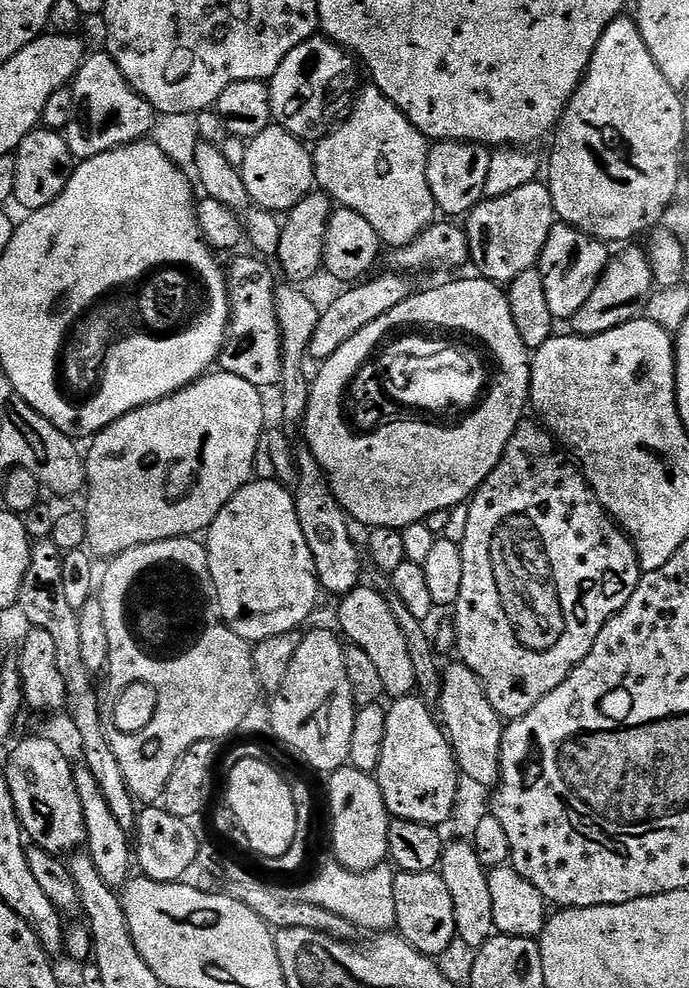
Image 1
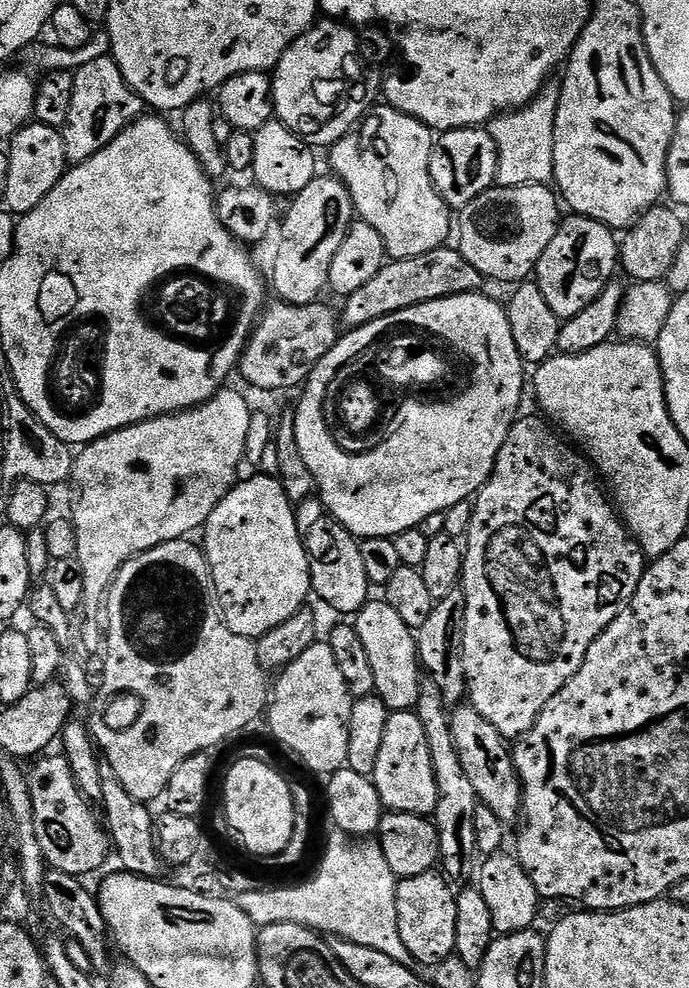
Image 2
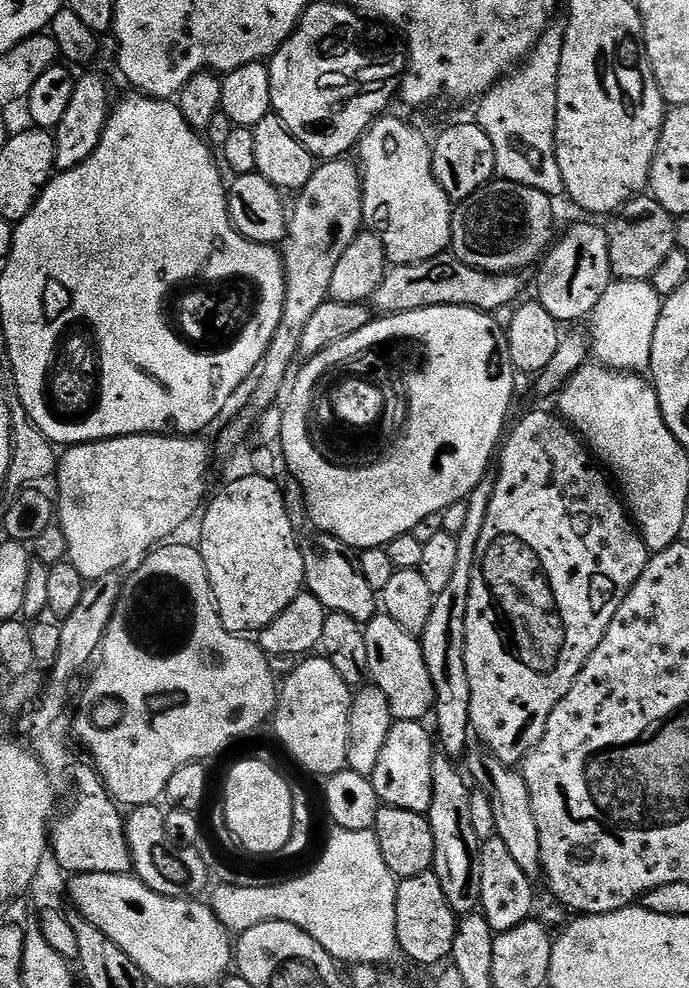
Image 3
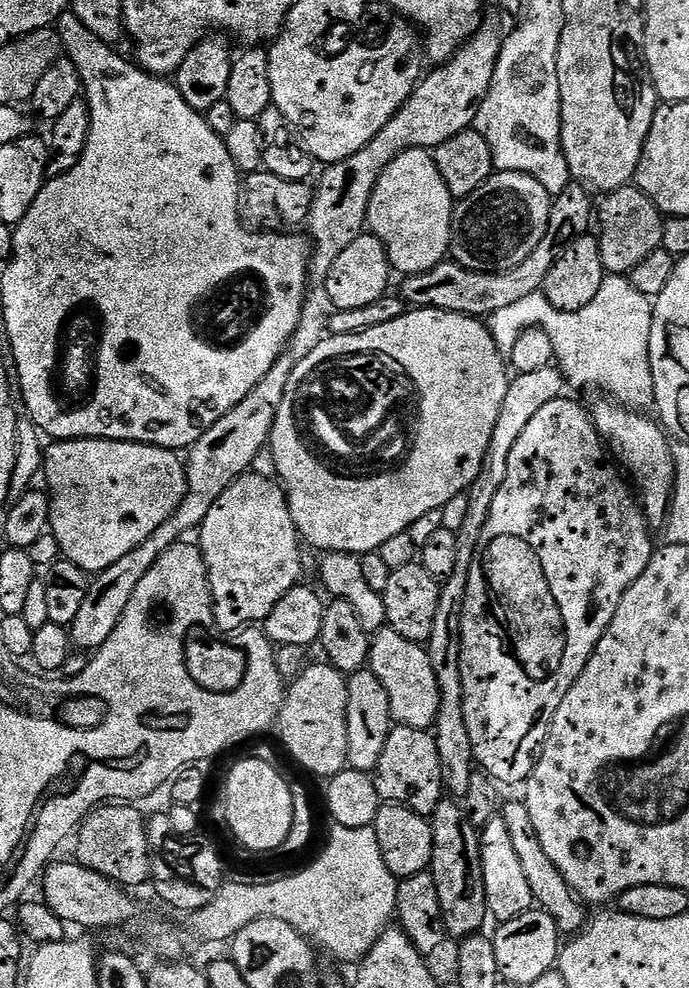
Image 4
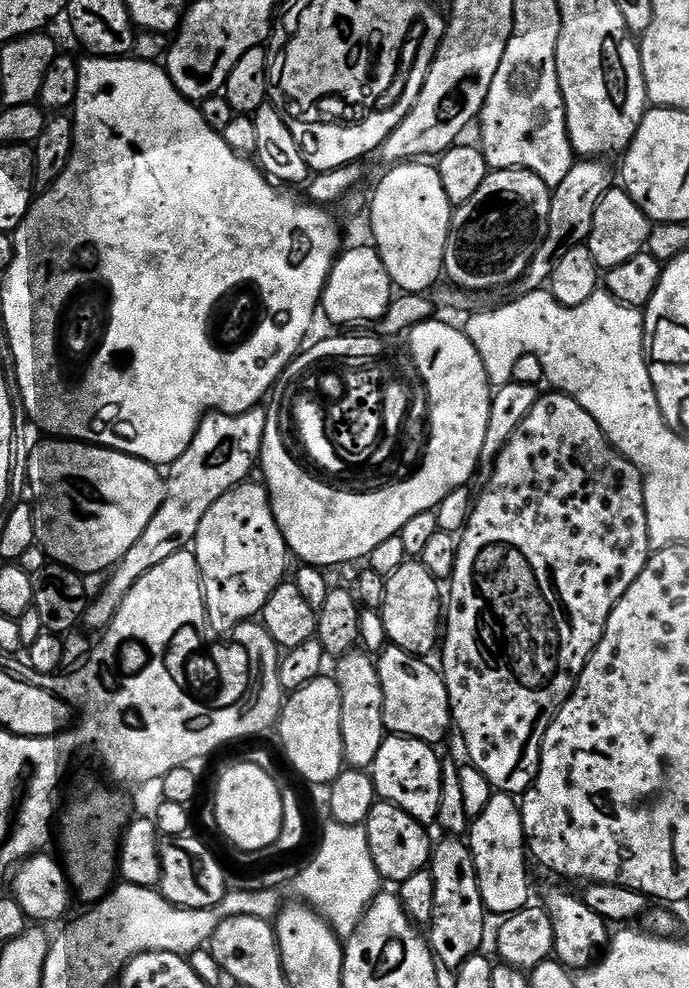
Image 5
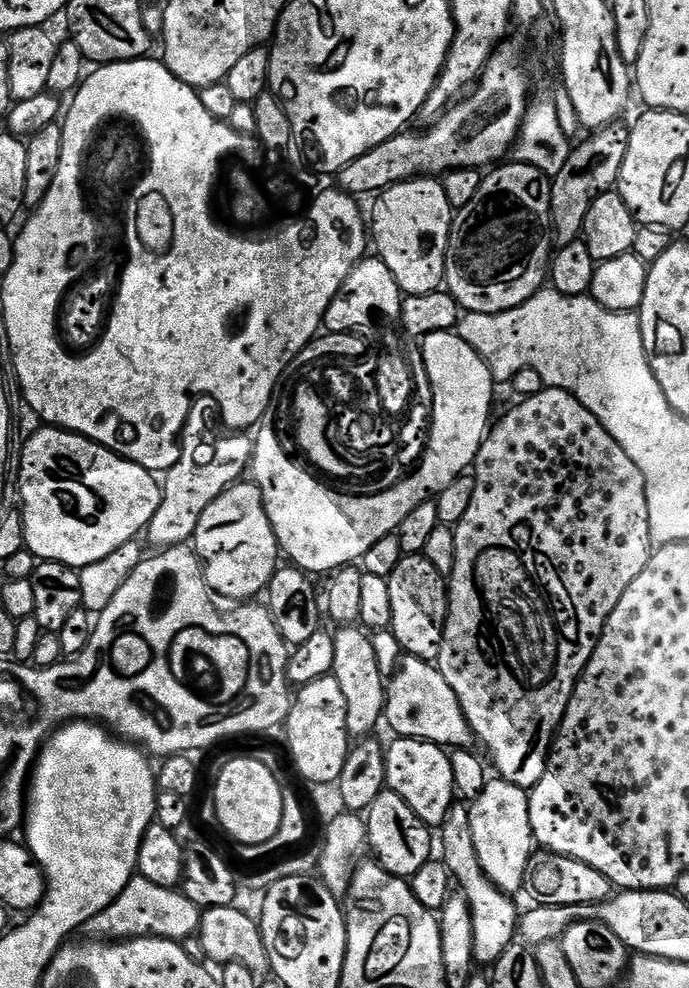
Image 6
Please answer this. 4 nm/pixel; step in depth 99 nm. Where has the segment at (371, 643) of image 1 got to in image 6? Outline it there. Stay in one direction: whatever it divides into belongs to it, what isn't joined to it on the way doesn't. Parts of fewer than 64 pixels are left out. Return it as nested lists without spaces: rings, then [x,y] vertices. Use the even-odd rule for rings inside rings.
[[[405,655],[400,667],[387,681],[383,719],[386,724],[388,720],[389,726],[400,738],[429,740],[445,750],[468,750],[474,744],[472,728],[466,722],[466,714],[462,714],[458,694],[450,690],[450,682],[442,678],[435,663],[413,656]]]

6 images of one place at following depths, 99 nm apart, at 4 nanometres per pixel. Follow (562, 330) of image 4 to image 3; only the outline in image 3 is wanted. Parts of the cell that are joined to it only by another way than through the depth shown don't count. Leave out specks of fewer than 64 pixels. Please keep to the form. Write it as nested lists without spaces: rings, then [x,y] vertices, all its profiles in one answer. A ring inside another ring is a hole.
[[[613,279],[590,317],[590,352],[606,368],[644,374],[649,371],[662,298],[647,280]]]

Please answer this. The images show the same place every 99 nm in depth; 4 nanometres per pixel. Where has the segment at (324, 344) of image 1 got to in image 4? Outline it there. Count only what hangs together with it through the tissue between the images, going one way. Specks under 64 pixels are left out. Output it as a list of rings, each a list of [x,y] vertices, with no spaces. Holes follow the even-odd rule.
[[[573,182],[568,185],[562,194],[558,194],[552,202],[550,210],[550,222],[546,226],[546,234],[542,242],[522,262],[510,272],[475,272],[466,270],[461,264],[445,262],[426,270],[422,274],[403,277],[404,285],[398,289],[398,295],[405,305],[412,308],[437,308],[447,312],[457,312],[463,316],[487,318],[498,314],[506,306],[518,302],[521,298],[527,298],[529,294],[541,291],[546,282],[546,274],[554,270],[554,262],[562,258],[564,251],[578,238],[589,235],[594,224],[594,199],[589,189]]]

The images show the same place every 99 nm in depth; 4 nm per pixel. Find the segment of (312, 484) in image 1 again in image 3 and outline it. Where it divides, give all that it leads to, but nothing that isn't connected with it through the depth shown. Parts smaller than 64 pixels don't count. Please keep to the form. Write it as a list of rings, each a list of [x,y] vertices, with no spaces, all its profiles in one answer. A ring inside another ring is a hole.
[[[312,534],[308,541],[303,541],[302,551],[307,591],[312,592],[324,608],[329,612],[347,614],[362,626],[378,615],[378,594],[370,590],[366,578],[362,578],[360,561],[353,548],[333,536]]]

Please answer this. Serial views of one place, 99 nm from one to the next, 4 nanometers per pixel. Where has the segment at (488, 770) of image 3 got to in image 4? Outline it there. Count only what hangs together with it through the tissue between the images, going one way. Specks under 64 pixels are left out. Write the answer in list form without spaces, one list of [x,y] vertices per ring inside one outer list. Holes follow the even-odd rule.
[[[522,802],[516,804],[505,803],[502,815],[506,822],[506,831],[510,834],[515,853],[518,854],[518,863],[522,866],[526,877],[526,883],[530,885],[530,894],[533,901],[545,912],[554,918],[557,933],[575,934],[584,931],[585,905],[581,903],[572,887],[566,882],[562,870],[550,862],[546,850],[542,850],[542,842],[538,842],[538,833],[534,830],[534,822],[530,822],[530,810]]]

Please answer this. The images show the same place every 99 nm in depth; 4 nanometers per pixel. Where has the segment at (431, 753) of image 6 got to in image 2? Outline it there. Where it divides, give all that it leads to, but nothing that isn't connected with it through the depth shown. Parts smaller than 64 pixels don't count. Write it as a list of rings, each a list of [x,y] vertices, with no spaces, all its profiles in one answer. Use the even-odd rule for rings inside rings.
[[[415,711],[389,715],[386,734],[382,737],[382,750],[378,750],[378,762],[370,779],[378,790],[381,805],[387,811],[426,817],[435,813],[438,806],[436,771],[430,758],[430,746],[426,742],[426,730],[422,730],[422,722]]]

